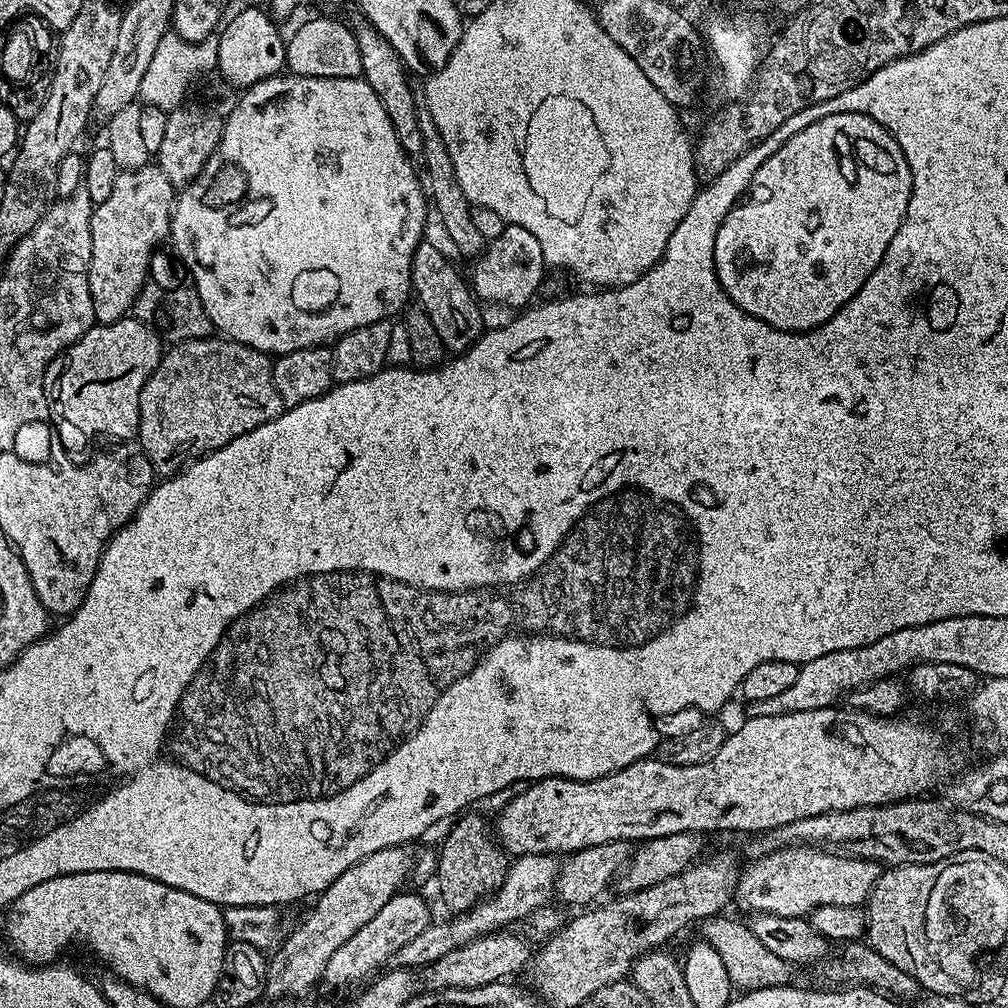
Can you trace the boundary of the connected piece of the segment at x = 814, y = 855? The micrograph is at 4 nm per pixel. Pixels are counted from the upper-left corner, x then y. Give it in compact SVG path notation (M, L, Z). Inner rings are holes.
M793 846L779 848L777 852L771 852L769 856L755 857L754 862L743 869L740 882L736 886L735 903L741 904L748 914L765 912L766 914L778 914L779 916L803 916L807 917L818 906L860 906L867 901L876 879L880 876L882 868L875 860L858 860L843 854L837 854L831 850L825 850L820 846Z

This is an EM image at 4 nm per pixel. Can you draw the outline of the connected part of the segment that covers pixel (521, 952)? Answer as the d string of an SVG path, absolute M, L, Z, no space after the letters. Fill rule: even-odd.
M499 930L493 934L479 936L461 948L450 950L450 954L442 954L438 962L425 964L422 969L422 984L425 989L434 992L443 992L446 988L481 988L487 984L498 984L507 981L508 976L529 967L529 941L523 935L506 936L505 931Z

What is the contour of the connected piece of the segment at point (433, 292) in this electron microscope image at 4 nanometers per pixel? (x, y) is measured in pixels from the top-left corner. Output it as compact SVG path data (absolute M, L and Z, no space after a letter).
M421 242L414 250L412 259L412 290L419 307L434 322L438 338L442 338L449 353L465 352L486 331L484 316L480 313L481 301L472 291L469 281L460 277L460 272L448 261L448 256L436 244Z

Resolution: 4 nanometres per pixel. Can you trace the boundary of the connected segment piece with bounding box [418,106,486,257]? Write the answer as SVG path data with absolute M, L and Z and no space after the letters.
M418 107L418 126L422 130L422 150L424 155L424 172L422 168L422 183L431 207L440 215L444 223L444 232L448 240L464 256L479 257L486 247L486 241L472 221L473 205L468 203L462 186L458 186L458 178L454 174L454 162L450 162L450 152L446 150L446 142L442 142L442 134L438 134L438 126L434 126L434 118L428 107Z

